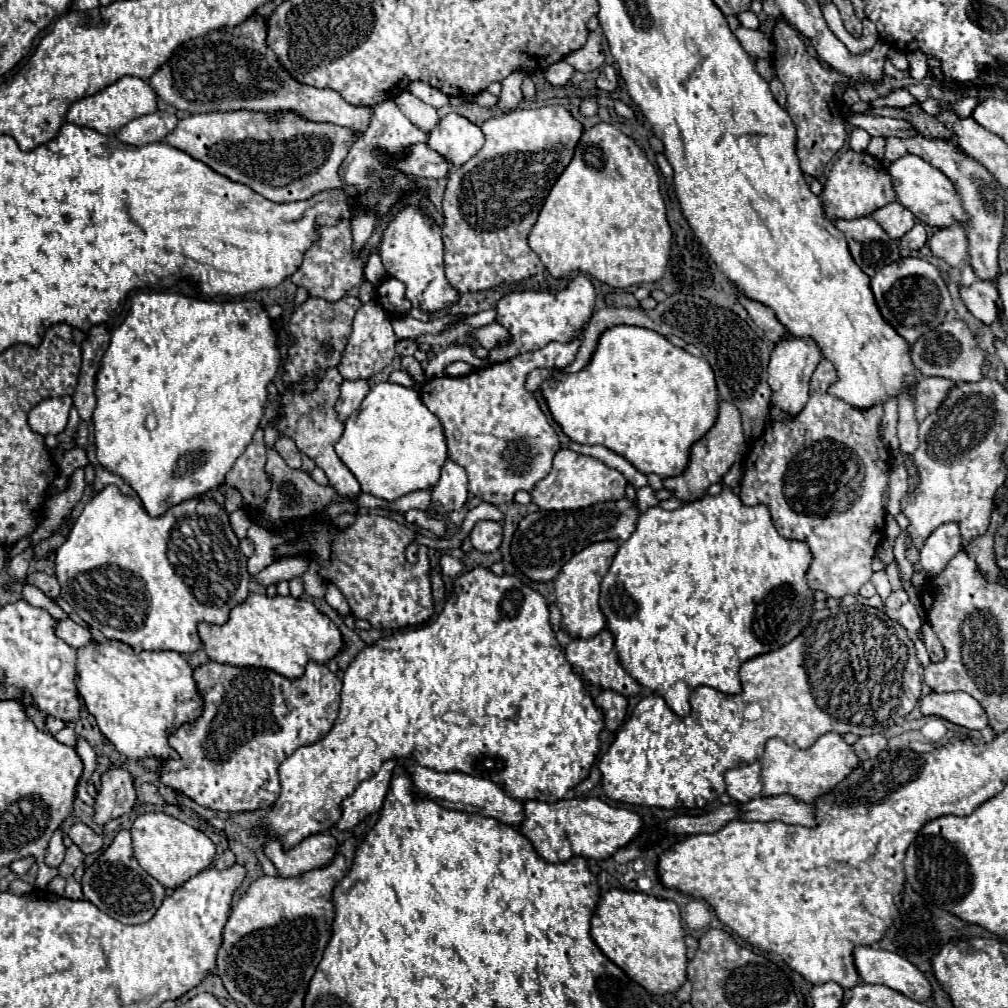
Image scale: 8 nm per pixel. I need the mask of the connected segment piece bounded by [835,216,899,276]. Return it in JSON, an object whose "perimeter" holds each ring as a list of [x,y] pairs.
{"perimeter":[[[873,218],[837,220],[835,226],[847,236],[851,256],[867,276],[875,276],[883,266],[899,260],[897,242]]]}

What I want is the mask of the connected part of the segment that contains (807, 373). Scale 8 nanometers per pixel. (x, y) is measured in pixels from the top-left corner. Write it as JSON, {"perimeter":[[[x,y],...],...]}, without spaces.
{"perimeter":[[[785,338],[781,340],[773,354],[771,354],[771,362],[769,362],[769,368],[767,368],[767,374],[769,374],[769,386],[771,386],[771,402],[781,408],[783,412],[795,416],[803,410],[803,406],[807,404],[807,398],[809,398],[809,380],[811,380],[811,374],[815,372],[817,364],[821,362],[821,352],[817,348],[817,344],[813,340],[799,340],[799,338]]]}

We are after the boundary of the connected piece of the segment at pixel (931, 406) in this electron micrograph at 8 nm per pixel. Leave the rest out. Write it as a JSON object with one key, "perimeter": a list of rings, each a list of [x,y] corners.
{"perimeter":[[[921,376],[915,386],[915,416],[917,420],[925,420],[931,412],[939,408],[939,404],[947,398],[947,392],[955,386],[953,380],[947,378],[927,378]]]}

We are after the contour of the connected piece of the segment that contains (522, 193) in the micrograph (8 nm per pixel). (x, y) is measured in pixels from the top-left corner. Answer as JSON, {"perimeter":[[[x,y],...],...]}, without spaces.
{"perimeter":[[[543,106],[535,110],[513,110],[509,114],[489,118],[481,126],[485,134],[483,148],[463,166],[455,168],[447,178],[447,190],[443,198],[445,224],[445,274],[453,288],[463,292],[491,290],[503,282],[519,282],[537,272],[543,272],[539,256],[529,248],[527,236],[537,220],[537,214],[557,182],[559,174],[567,168],[575,154],[579,136],[583,134],[583,124],[571,116],[565,106]]]}

